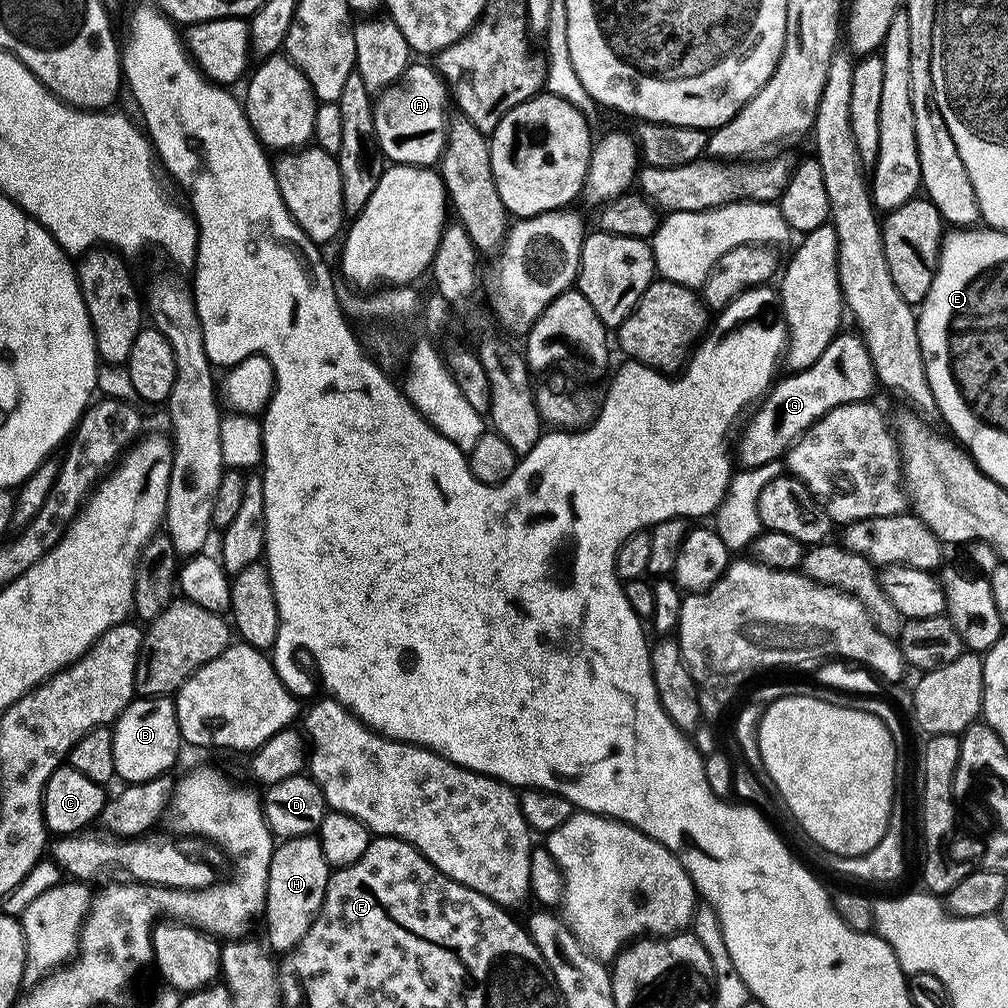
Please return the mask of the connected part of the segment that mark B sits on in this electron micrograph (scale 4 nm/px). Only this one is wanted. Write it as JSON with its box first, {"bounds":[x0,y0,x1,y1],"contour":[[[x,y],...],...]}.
{"bounds":[114,698,182,785],"contour":[[[137,698],[120,715],[120,719],[114,725],[114,766],[117,777],[121,781],[124,779],[125,785],[149,784],[150,781],[157,780],[159,776],[168,776],[171,768],[176,764],[176,759],[180,756],[180,748],[182,749],[182,741],[175,699]]]}

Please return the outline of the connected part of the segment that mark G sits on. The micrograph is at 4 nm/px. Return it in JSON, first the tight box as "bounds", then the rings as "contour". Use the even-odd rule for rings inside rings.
{"bounds":[736,333,878,470],"contour":[[[841,333],[814,366],[789,375],[790,378],[782,378],[769,391],[768,397],[756,410],[758,412],[751,420],[741,444],[739,441],[736,456],[743,469],[754,470],[781,461],[797,440],[826,414],[871,397],[872,388],[878,384],[878,369],[873,366],[863,337],[854,334]]]}

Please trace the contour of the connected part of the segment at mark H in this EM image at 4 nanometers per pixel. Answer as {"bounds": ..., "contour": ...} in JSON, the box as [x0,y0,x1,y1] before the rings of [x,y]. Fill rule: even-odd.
{"bounds":[264,835,333,953],"contour":[[[319,835],[286,840],[277,847],[270,862],[268,910],[264,916],[265,923],[268,922],[266,944],[273,953],[292,952],[300,945],[302,938],[310,934],[326,902],[326,890],[332,881],[333,871],[326,858],[326,850],[322,850]]]}

